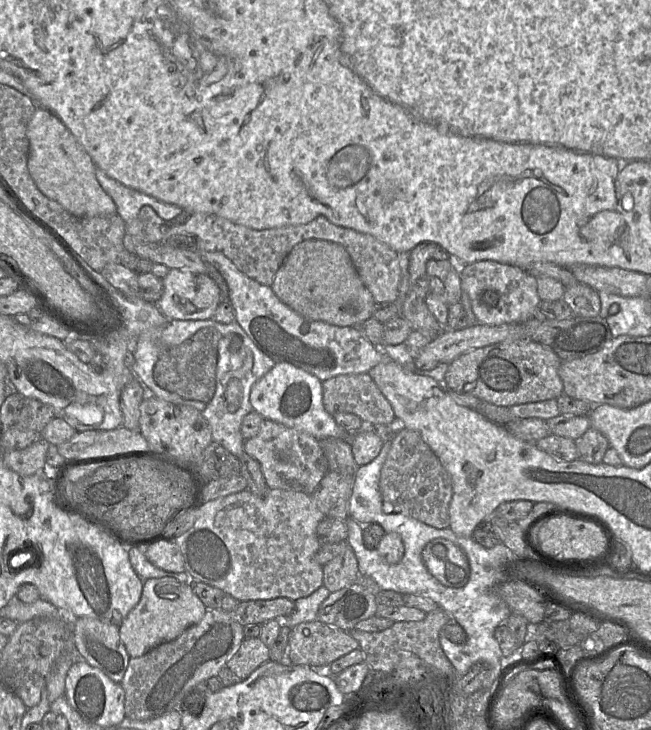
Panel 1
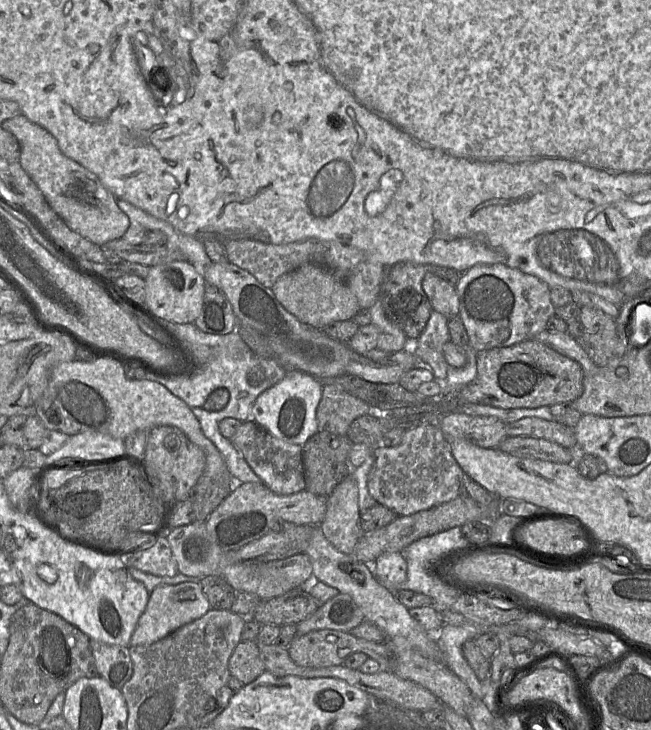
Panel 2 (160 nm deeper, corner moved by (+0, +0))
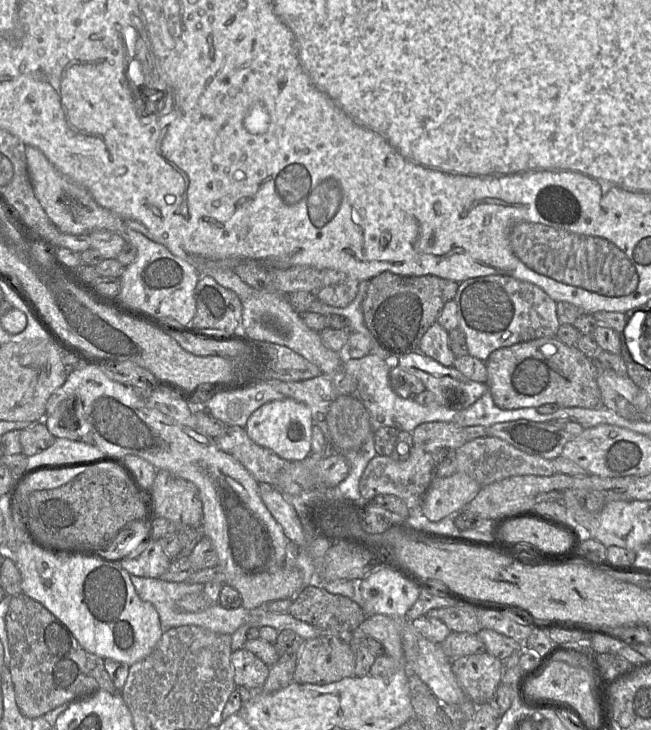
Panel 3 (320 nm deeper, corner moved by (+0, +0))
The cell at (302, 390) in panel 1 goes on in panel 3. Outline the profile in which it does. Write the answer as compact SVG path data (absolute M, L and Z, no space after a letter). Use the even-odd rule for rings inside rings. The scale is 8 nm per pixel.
M293 399L276 400L263 404L248 418L246 432L258 445L285 460L303 460L311 453L313 421L309 407Z

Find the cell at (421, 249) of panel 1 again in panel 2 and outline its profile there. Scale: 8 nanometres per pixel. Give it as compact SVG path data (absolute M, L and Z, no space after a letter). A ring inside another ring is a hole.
M407 261L398 262L390 268L385 268L383 272L379 300L387 318L402 331L409 344L420 336L433 310L422 288L422 280L426 273L435 274L454 286L462 274L448 267L434 264L416 264Z

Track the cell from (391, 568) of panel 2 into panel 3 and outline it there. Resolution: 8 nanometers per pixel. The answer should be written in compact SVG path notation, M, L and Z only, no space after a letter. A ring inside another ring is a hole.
M375 568L360 582L367 615L382 614L405 618L419 596L419 589L397 572Z

